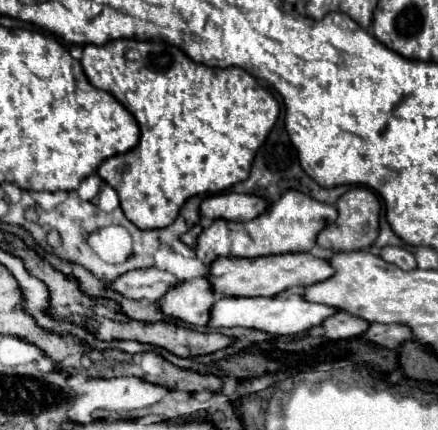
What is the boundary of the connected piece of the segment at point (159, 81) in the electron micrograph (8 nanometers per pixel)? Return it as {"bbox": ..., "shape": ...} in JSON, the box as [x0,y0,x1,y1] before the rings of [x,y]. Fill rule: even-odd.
{"bbox":[81,39,279,229],"shape":[[[117,39],[117,41],[107,41],[103,45],[85,45],[83,47],[83,55],[81,55],[81,65],[83,65],[83,71],[89,79],[91,85],[95,85],[97,89],[103,89],[107,93],[111,93],[119,103],[123,103],[131,113],[133,117],[137,119],[139,123],[139,129],[141,129],[141,139],[137,143],[137,147],[133,147],[131,151],[123,153],[123,155],[115,155],[107,161],[101,163],[101,167],[97,169],[97,175],[107,181],[107,185],[111,185],[117,195],[119,195],[119,201],[121,201],[121,209],[125,213],[125,217],[137,225],[139,229],[161,229],[161,227],[167,227],[171,225],[171,221],[175,221],[179,209],[183,207],[183,203],[193,197],[193,195],[199,195],[199,193],[223,193],[225,189],[233,187],[235,183],[239,181],[245,181],[249,177],[249,171],[251,171],[251,163],[253,163],[253,157],[255,157],[255,151],[261,147],[261,143],[267,139],[271,127],[275,125],[277,117],[279,117],[279,103],[277,99],[271,95],[271,91],[267,91],[253,75],[245,73],[243,69],[239,67],[225,67],[225,69],[213,69],[213,67],[207,67],[207,65],[201,65],[201,63],[195,63],[191,61],[183,49],[179,49],[177,45],[171,45],[167,41],[135,41],[135,39]],[[133,47],[141,53],[139,59],[131,61],[125,57],[125,51]]]}

